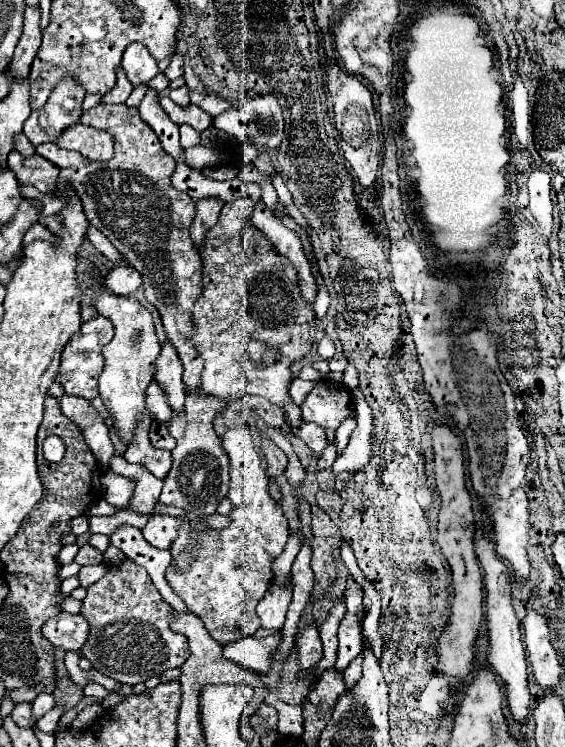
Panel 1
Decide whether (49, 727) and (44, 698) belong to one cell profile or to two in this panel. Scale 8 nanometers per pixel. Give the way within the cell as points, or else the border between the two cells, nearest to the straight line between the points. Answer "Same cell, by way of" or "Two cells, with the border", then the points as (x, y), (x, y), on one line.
Two cells, with the border (36, 720), (39, 720), (45, 713), (47, 713), (47, 711), (50, 711), (55, 705)

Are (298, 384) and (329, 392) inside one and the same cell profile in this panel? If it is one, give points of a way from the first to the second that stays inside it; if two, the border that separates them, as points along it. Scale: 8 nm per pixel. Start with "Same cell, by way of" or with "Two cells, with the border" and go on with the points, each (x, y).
Two cells, with the border (301, 406), (303, 404), (303, 401), (305, 401), (305, 397), (311, 392), (311, 389), (315, 386), (315, 382)

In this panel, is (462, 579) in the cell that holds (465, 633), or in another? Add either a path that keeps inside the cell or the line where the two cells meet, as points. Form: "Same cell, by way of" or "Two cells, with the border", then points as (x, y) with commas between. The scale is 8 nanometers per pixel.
Same cell, by way of (468, 606)

